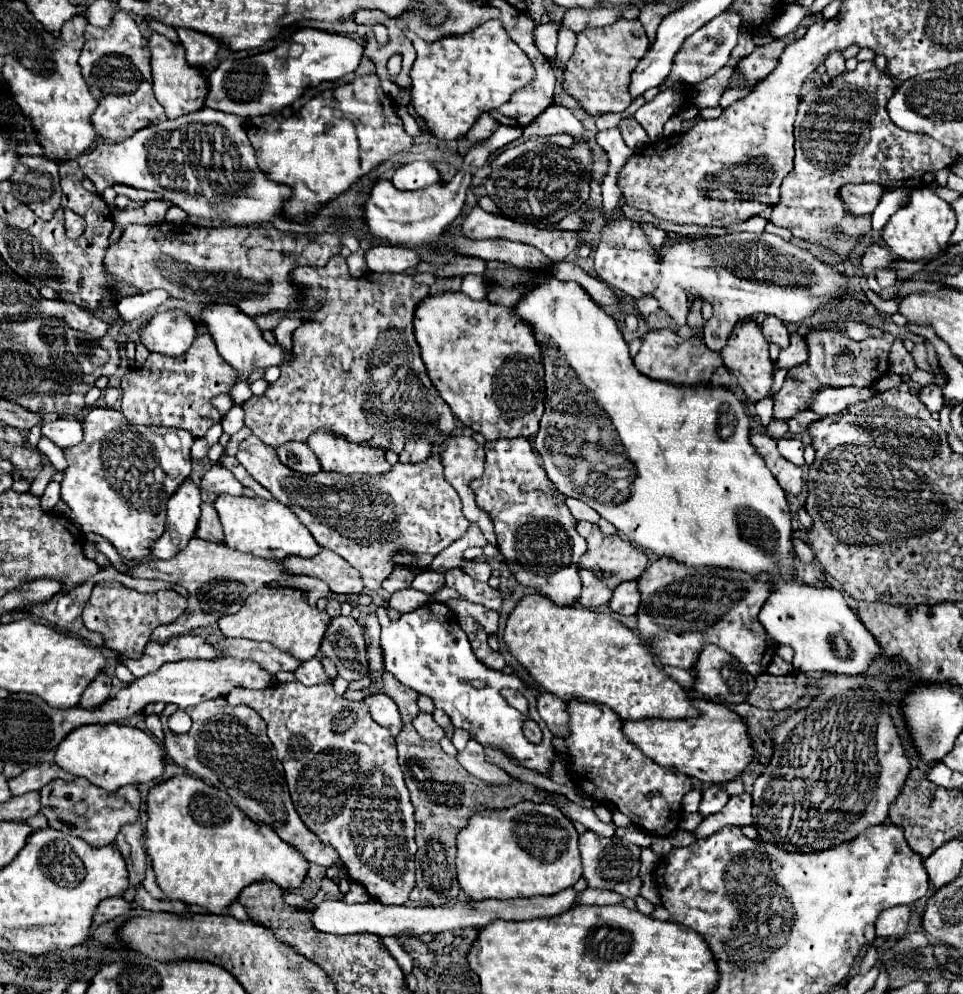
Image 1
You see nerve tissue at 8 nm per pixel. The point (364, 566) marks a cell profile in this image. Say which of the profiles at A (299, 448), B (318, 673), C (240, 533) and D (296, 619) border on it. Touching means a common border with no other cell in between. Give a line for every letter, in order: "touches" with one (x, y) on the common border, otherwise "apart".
A: touches (293, 469)
B: apart
C: touches (299, 520)
D: apart

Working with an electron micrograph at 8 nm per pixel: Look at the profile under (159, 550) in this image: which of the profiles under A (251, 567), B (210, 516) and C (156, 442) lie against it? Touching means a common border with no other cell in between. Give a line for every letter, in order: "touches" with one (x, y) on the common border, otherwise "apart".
A: touches (176, 553)
B: touches (199, 519)
C: touches (166, 513)

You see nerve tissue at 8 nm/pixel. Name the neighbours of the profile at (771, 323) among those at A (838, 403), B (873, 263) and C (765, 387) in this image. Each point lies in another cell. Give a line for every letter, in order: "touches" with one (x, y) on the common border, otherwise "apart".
A: apart
B: apart
C: touches (763, 335)

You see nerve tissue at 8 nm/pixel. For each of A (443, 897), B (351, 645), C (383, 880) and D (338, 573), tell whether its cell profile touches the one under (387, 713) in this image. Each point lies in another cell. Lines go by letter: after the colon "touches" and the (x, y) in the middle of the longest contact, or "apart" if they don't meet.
A: touches (398, 710)
B: apart
C: touches (375, 721)
D: apart

